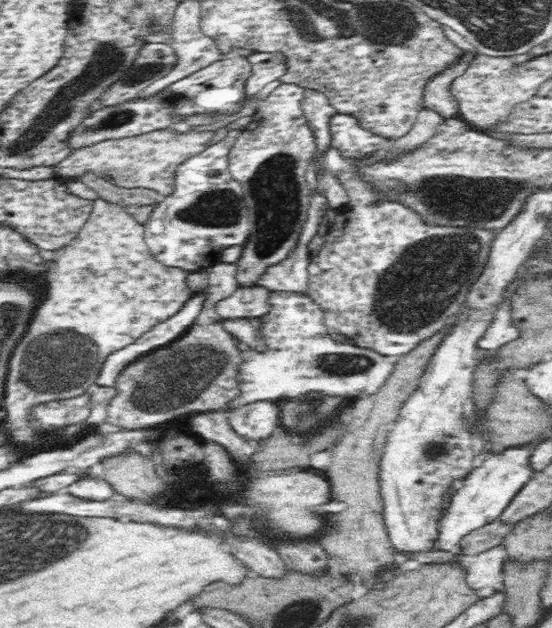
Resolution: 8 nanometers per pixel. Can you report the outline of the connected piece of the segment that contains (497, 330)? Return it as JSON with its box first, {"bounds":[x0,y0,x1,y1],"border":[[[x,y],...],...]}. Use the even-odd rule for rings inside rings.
{"bounds":[476,300,518,352],"border":[[[504,300],[504,306],[498,308],[494,322],[486,330],[484,338],[478,340],[476,346],[482,348],[482,350],[488,350],[488,352],[494,352],[500,346],[512,342],[514,338],[518,338],[518,330],[510,322],[510,300]]]}

